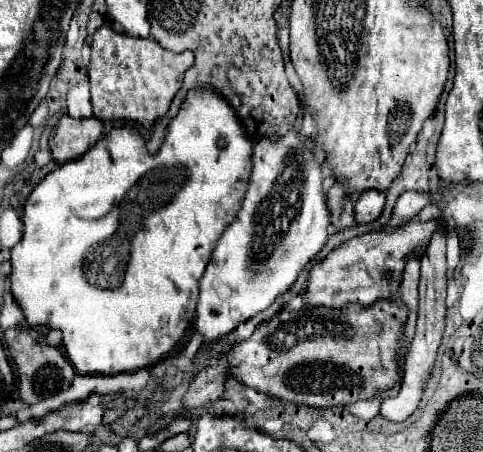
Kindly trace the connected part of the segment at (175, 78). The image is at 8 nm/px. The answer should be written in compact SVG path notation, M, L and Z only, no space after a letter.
M101 26L93 34L89 84L93 116L99 120L131 120L143 128L151 128L167 114L183 74L193 66L193 52L173 54L155 44L153 38L135 38L115 32L111 26Z

